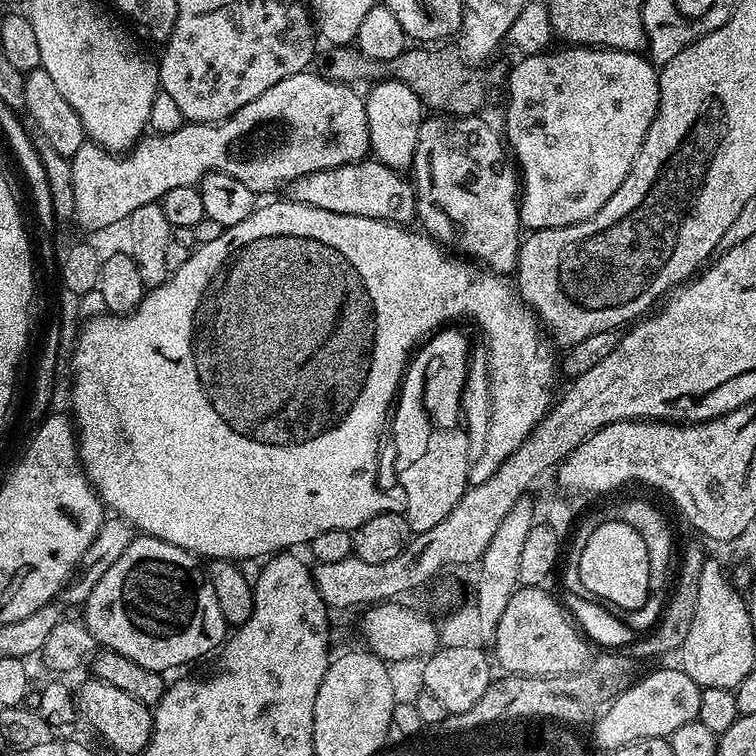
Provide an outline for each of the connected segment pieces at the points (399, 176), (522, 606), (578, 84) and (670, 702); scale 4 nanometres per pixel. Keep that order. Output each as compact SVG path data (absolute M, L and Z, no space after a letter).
M365 158L355 164L343 164L330 170L306 174L287 185L286 196L294 204L309 204L318 210L330 210L334 214L390 220L401 226L417 219L413 181L403 171L396 171L375 158Z
M520 586L509 598L498 619L494 660L513 676L571 676L589 667L590 655L571 624L565 605L540 586Z
M568 46L565 52L552 52L545 50L539 54L524 54L520 61L512 68L508 76L508 113L504 116L506 144L516 155L515 163L518 165L519 175L522 177L522 191L518 196L520 206L520 223L525 229L539 230L541 228L561 228L574 226L578 222L586 222L586 218L594 218L610 198L614 198L614 190L626 182L626 174L630 174L630 166L646 138L646 130L650 130L650 122L654 122L658 102L660 101L660 77L657 69L638 52L619 52L613 48L581 48Z
M679 667L660 668L649 676L641 675L625 692L619 692L599 713L594 721L592 736L600 748L615 750L632 744L635 740L646 738L665 738L674 734L678 726L686 726L686 722L696 719L698 714L698 698L700 690L685 672Z

